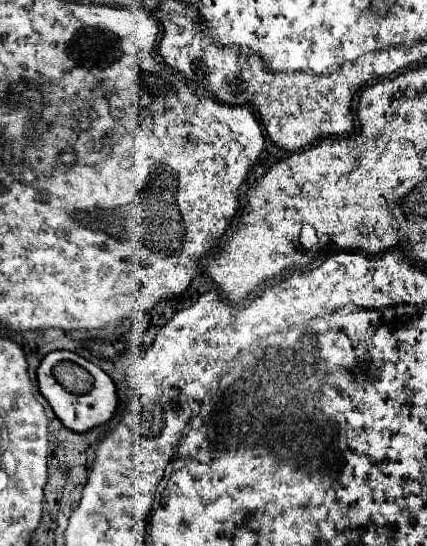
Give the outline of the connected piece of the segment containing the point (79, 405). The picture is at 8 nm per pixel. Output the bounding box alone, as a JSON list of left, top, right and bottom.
[37,350,117,432]

